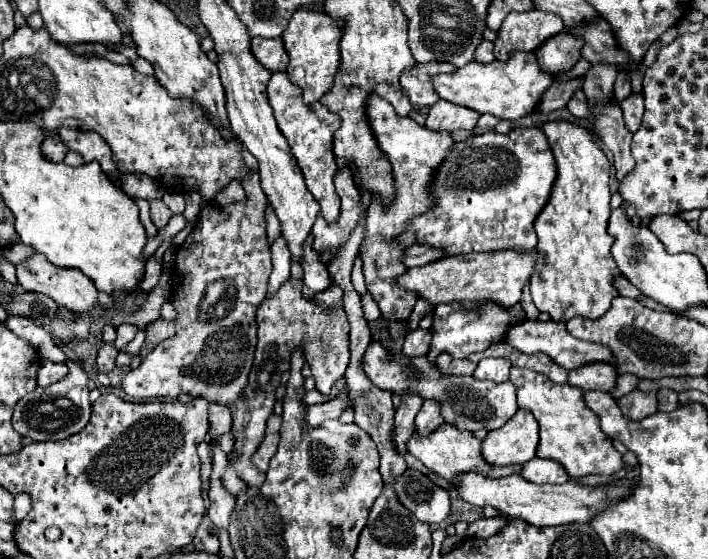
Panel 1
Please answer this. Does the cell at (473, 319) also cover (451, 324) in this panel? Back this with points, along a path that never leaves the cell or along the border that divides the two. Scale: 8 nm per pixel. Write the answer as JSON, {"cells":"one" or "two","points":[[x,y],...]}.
{"cells":"one","points":[[459,322]]}

